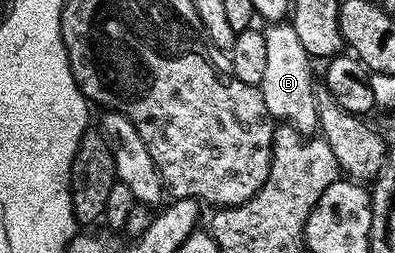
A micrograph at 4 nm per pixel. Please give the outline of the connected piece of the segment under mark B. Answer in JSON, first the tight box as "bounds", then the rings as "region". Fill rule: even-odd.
{"bounds":[260,21,318,135],"region":[[[288,21],[274,22],[264,27],[267,40],[267,68],[260,84],[260,92],[267,104],[267,112],[278,123],[293,126],[300,134],[312,135],[318,129],[315,100],[315,78],[307,48],[299,40],[295,28]]]}

